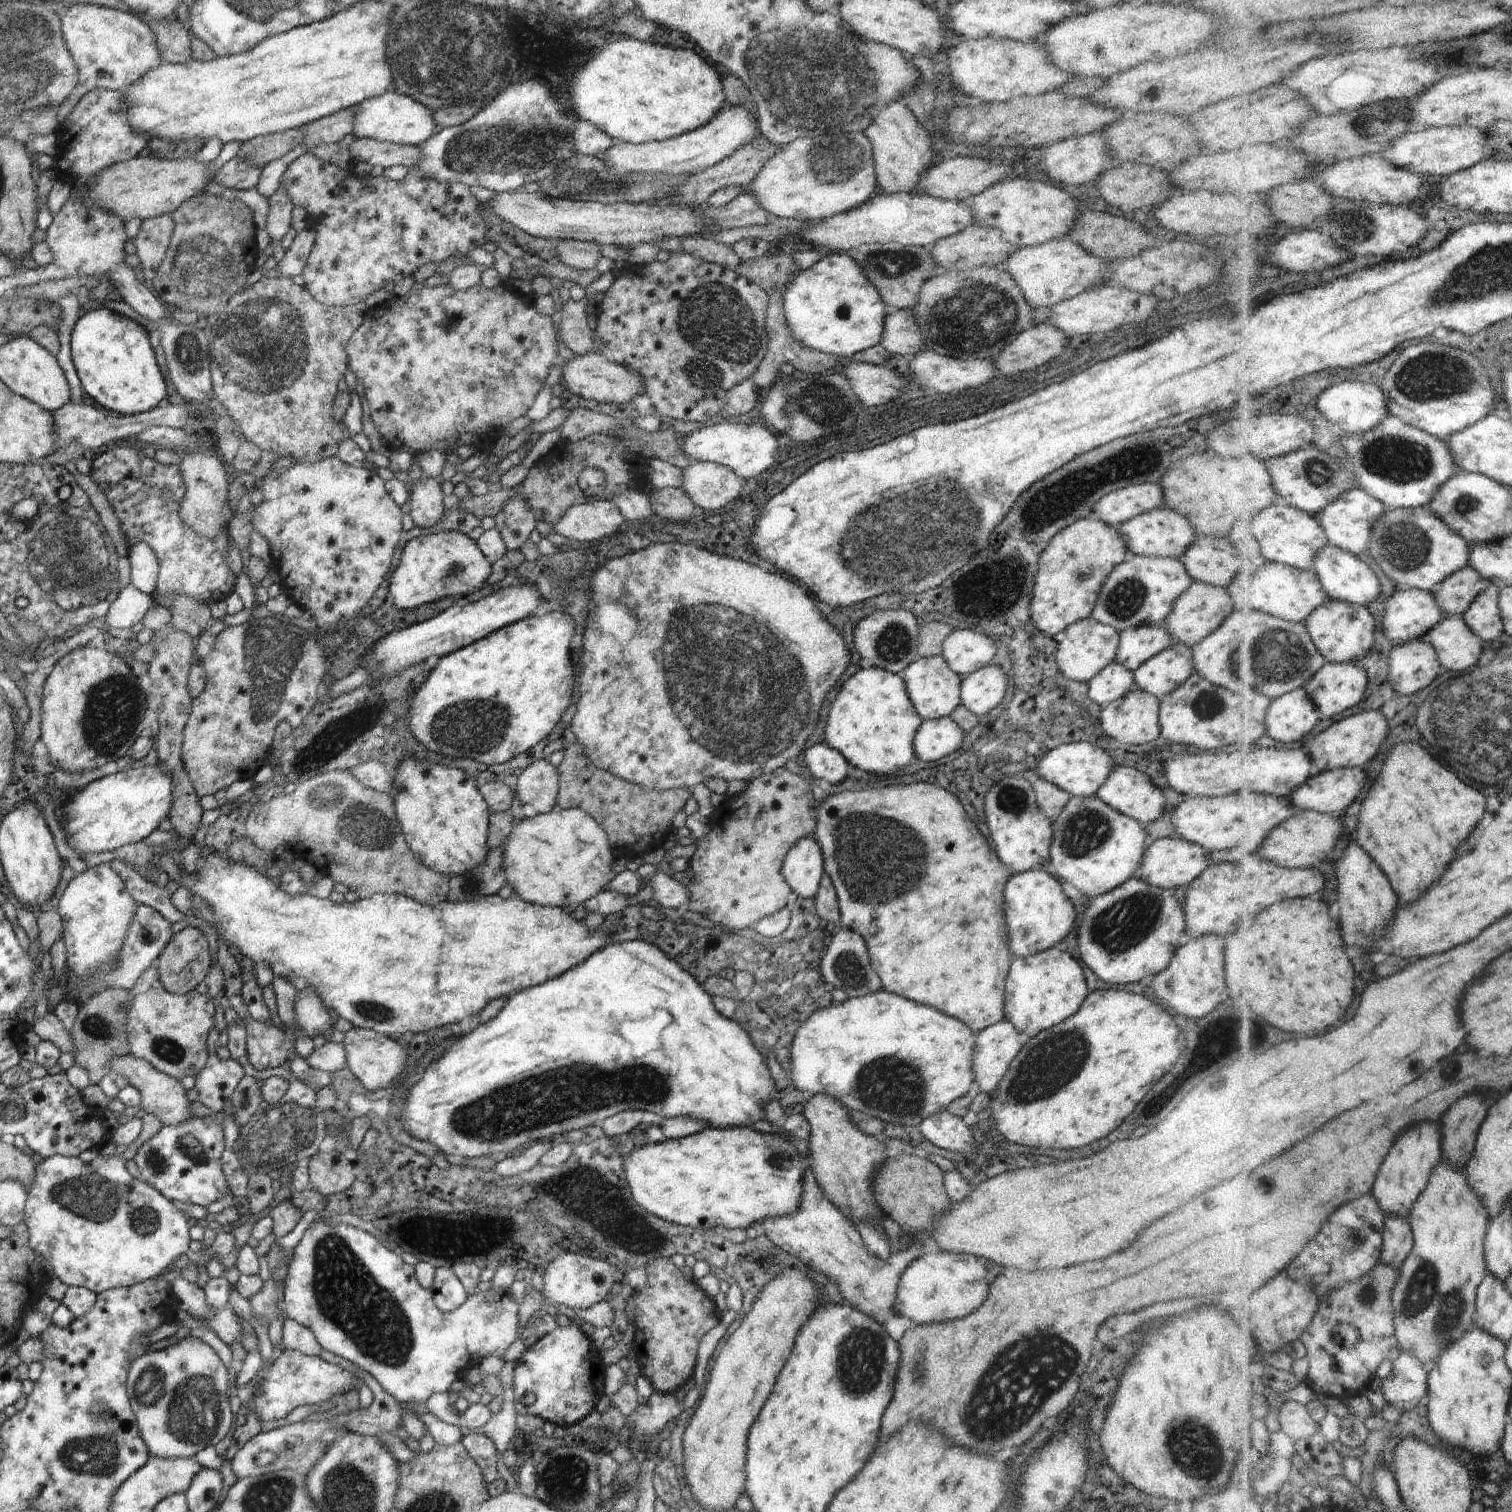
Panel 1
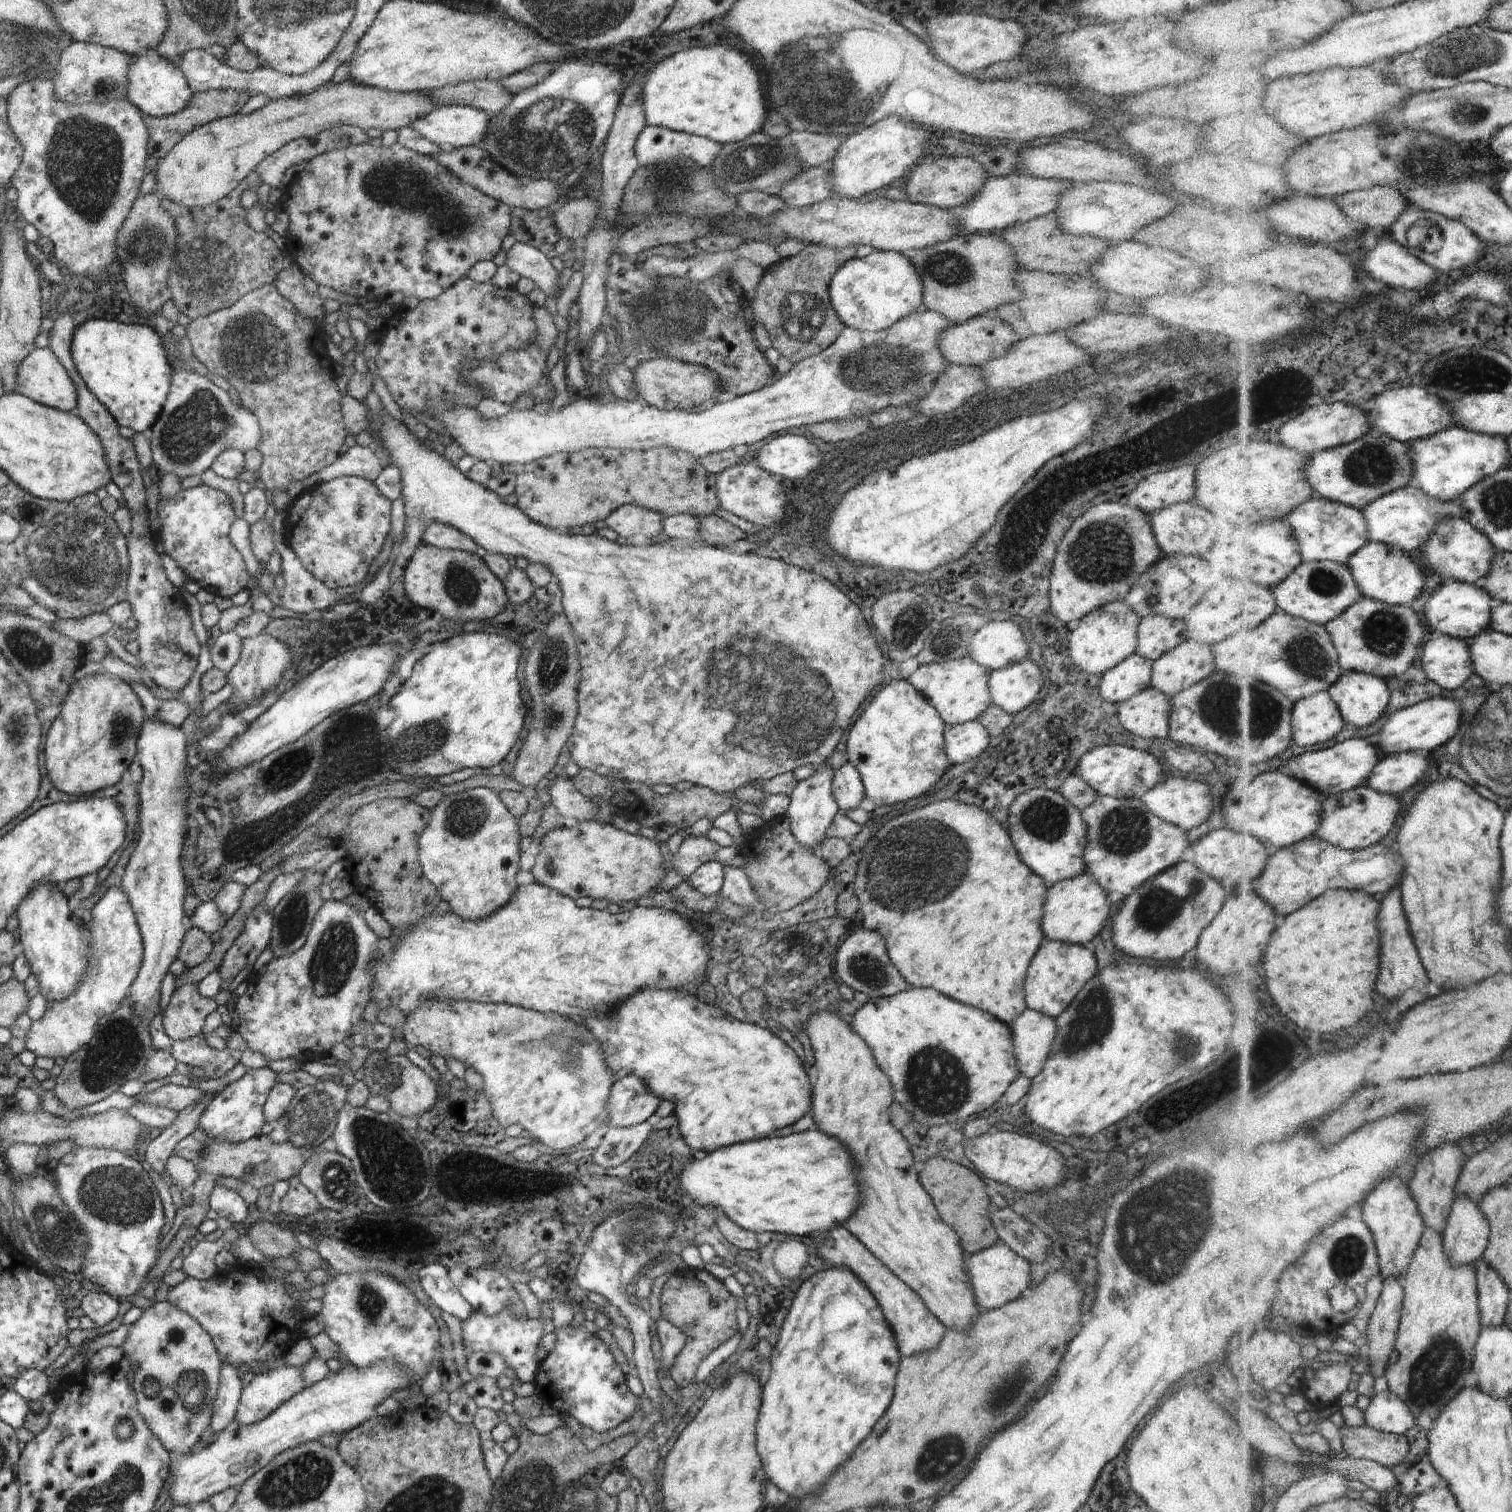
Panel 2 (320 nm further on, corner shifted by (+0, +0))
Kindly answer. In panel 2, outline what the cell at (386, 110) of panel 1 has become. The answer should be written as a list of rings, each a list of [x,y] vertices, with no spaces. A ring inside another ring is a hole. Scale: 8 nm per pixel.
[[[440,106],[412,125],[423,138],[440,148],[460,149],[478,146],[488,131],[489,117],[470,106]]]

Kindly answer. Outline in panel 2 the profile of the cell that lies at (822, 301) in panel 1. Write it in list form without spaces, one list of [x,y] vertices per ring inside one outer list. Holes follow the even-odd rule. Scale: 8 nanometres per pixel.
[[[878,250],[862,258],[847,260],[830,279],[829,297],[846,327],[881,331],[918,310],[923,303],[924,289],[918,271],[904,253]]]

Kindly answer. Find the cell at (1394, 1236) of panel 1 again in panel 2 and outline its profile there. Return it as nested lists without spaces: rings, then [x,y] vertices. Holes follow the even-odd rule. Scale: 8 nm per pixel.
[[[1400,1279],[1384,1280],[1382,1294],[1366,1332],[1370,1342],[1367,1359],[1375,1378],[1387,1374],[1391,1365],[1390,1358],[1396,1348],[1398,1332],[1401,1331],[1405,1299],[1405,1286]]]

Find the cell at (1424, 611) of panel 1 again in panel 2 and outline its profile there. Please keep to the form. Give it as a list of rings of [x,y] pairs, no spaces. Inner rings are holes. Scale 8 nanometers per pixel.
[[[1450,580],[1426,600],[1425,615],[1428,625],[1433,630],[1433,636],[1450,635],[1471,641],[1476,636],[1482,635],[1482,632],[1491,629],[1495,603],[1496,599],[1486,588]]]

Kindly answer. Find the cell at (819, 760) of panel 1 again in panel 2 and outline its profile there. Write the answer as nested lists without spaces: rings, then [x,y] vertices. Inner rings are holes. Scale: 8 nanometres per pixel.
[[[849,762],[834,771],[831,789],[840,811],[848,812],[869,805],[860,773]]]

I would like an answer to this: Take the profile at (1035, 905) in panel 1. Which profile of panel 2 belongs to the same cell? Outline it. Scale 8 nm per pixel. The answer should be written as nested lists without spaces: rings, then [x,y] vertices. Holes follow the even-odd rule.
[[[1082,874],[1061,880],[1047,888],[1042,930],[1046,940],[1088,945],[1104,930],[1108,918],[1112,918],[1113,912],[1110,909],[1107,892],[1090,875]]]

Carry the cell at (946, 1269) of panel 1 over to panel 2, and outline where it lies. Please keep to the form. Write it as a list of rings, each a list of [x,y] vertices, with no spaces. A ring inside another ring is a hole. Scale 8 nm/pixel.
[[[1002,1242],[988,1246],[985,1250],[975,1254],[968,1252],[962,1252],[962,1254],[964,1254],[962,1266],[970,1282],[972,1296],[976,1300],[974,1304],[978,1306],[980,1313],[1001,1308],[1016,1298],[1022,1297],[1026,1288],[1030,1286],[1031,1263],[1012,1252]]]

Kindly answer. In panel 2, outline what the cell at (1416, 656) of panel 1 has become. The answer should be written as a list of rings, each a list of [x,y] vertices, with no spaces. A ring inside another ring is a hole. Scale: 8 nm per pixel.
[[[1434,635],[1426,640],[1421,654],[1424,672],[1428,674],[1428,678],[1432,678],[1432,681],[1438,682],[1440,686],[1448,690],[1462,688],[1470,680],[1470,676],[1477,673],[1477,669],[1474,668],[1473,652],[1470,650],[1472,648],[1470,648],[1469,640],[1450,635]]]

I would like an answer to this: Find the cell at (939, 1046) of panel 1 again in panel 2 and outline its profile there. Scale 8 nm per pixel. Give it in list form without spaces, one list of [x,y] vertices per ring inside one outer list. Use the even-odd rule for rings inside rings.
[[[912,987],[892,996],[870,998],[848,1024],[850,1030],[866,1042],[880,1072],[888,1076],[894,1103],[900,1104],[913,1122],[924,1128],[962,1122],[991,1110],[1020,1075],[1014,1064],[1014,1046],[1008,1025],[998,1022],[988,1012],[958,1004],[932,988]]]

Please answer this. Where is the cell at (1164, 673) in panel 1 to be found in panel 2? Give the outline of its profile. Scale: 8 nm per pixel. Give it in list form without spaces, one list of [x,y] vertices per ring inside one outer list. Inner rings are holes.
[[[1187,639],[1153,662],[1151,686],[1174,697],[1215,671],[1210,646]]]

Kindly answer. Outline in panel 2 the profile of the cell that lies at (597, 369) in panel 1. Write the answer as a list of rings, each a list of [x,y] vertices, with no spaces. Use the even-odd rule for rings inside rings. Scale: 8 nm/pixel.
[[[654,357],[646,362],[640,362],[632,370],[632,380],[634,380],[634,392],[638,394],[638,399],[662,411],[690,410],[692,406],[702,406],[706,400],[718,399],[721,402],[721,397],[725,395],[718,376],[710,372],[710,368],[686,364],[680,360]]]

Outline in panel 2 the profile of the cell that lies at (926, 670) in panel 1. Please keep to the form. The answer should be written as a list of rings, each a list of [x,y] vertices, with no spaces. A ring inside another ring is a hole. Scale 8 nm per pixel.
[[[970,656],[943,663],[920,665],[907,681],[938,711],[946,726],[961,725],[977,718],[993,703],[988,688],[988,670]]]

